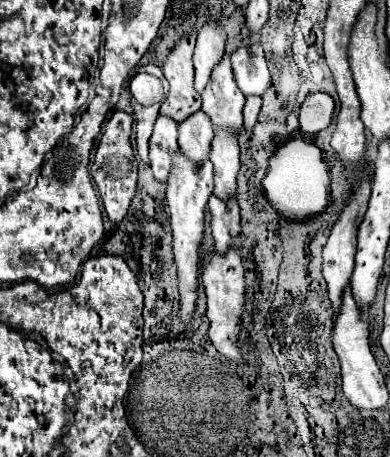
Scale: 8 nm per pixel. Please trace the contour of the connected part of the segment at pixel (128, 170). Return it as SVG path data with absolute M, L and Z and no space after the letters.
M115 111L109 117L109 121L105 123L103 135L99 139L99 145L97 145L95 163L91 167L91 177L97 183L107 217L113 223L121 223L121 219L127 215L127 209L137 189L137 161L135 161L135 153L131 147L131 123L133 123L131 115L123 111Z

